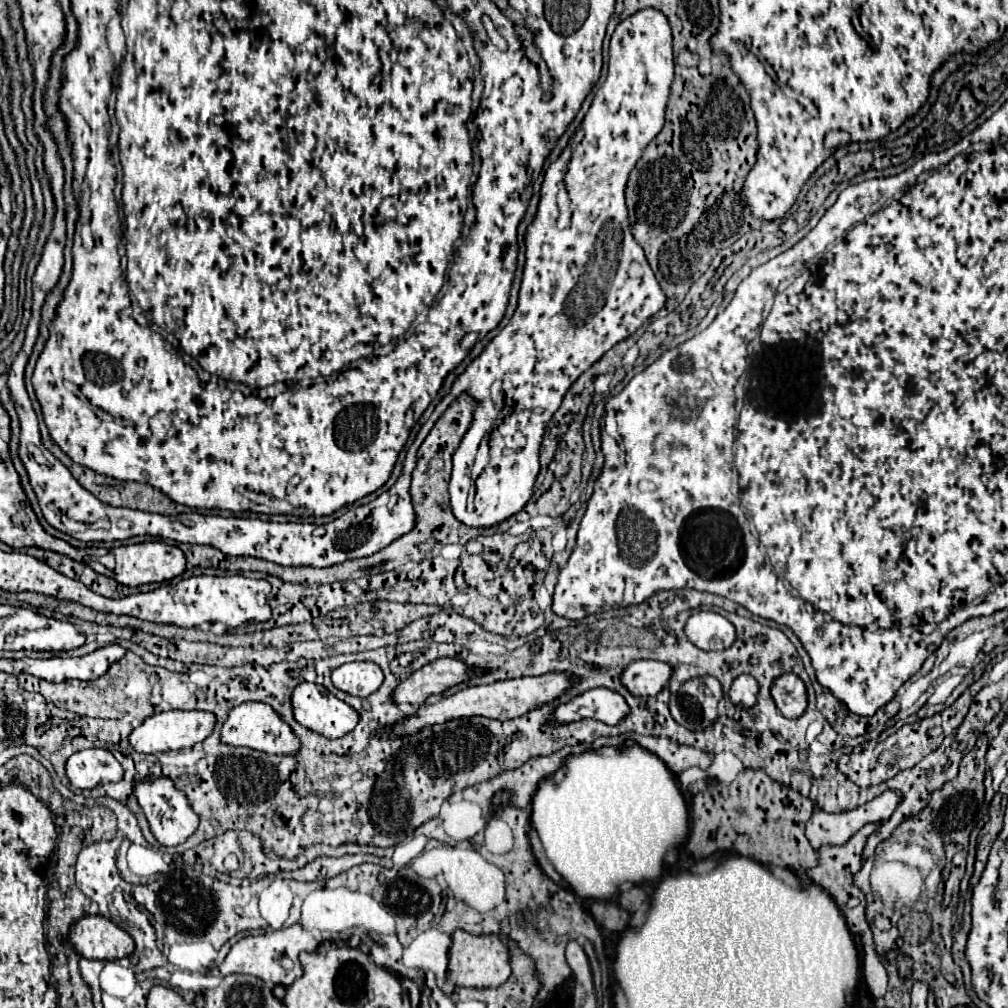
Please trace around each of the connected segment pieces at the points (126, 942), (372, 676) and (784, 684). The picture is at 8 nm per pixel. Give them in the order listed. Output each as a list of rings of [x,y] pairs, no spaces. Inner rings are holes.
[[[86,914],[72,924],[68,934],[74,950],[88,960],[116,960],[134,952],[132,938],[100,914]]]
[[[350,662],[342,664],[332,672],[332,682],[336,688],[360,698],[366,698],[368,694],[376,692],[382,680],[384,674],[374,662]]]
[[[782,674],[772,686],[772,698],[786,718],[800,718],[806,710],[806,686],[796,674]]]

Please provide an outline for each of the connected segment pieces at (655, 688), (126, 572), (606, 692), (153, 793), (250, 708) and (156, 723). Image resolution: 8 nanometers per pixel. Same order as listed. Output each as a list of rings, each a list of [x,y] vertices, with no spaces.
[[[638,660],[622,672],[622,684],[636,696],[656,696],[668,686],[674,670],[666,662]]]
[[[140,542],[140,544],[120,546],[120,548],[112,548],[112,554],[116,558],[116,568],[112,572],[106,566],[102,566],[100,562],[96,562],[96,560],[92,560],[88,564],[96,572],[112,576],[124,586],[140,586],[140,584],[148,584],[148,582],[172,580],[172,578],[180,576],[186,570],[186,558],[184,558],[182,550],[178,546],[170,546],[166,542]]]
[[[594,688],[556,708],[552,722],[574,722],[580,718],[596,718],[604,724],[620,724],[630,714],[628,702],[610,688]]]
[[[147,778],[139,782],[134,787],[134,796],[140,808],[144,810],[148,826],[150,826],[158,844],[178,846],[194,834],[194,830],[198,826],[198,818],[196,818],[194,810],[190,808],[188,800],[184,798],[184,794],[180,794],[180,790],[176,790],[172,786],[172,782],[168,782],[168,778]]]
[[[244,702],[230,710],[228,720],[222,726],[222,742],[230,746],[246,746],[252,750],[262,750],[266,754],[280,754],[280,756],[294,756],[300,750],[300,740],[296,732],[282,720],[282,716],[264,702]]]
[[[168,710],[168,712],[160,712],[156,716],[150,716],[148,720],[144,720],[130,734],[130,742],[132,742],[134,750],[146,752],[146,754],[192,748],[194,744],[202,742],[204,738],[208,738],[212,734],[214,724],[216,724],[216,716],[212,712],[204,712],[204,710],[190,710],[190,712],[184,712],[184,710]]]

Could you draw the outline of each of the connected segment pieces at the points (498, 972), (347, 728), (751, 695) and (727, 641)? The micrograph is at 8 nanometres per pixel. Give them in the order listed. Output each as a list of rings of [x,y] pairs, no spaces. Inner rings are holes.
[[[456,930],[452,934],[452,946],[450,946],[450,966],[448,966],[448,978],[456,986],[466,988],[496,988],[504,984],[510,978],[510,962],[508,962],[508,948],[500,940],[500,936],[482,934],[472,936],[464,930]]]
[[[302,682],[296,686],[292,706],[298,724],[326,738],[342,738],[352,732],[360,720],[352,706],[338,700],[324,686],[312,682]]]
[[[742,674],[732,682],[732,688],[730,688],[728,696],[730,696],[734,706],[748,710],[748,708],[752,708],[756,704],[758,690],[760,690],[760,686],[758,686],[756,678],[750,676],[750,674]]]
[[[716,612],[692,614],[684,632],[688,640],[702,650],[724,650],[736,640],[734,624]]]

